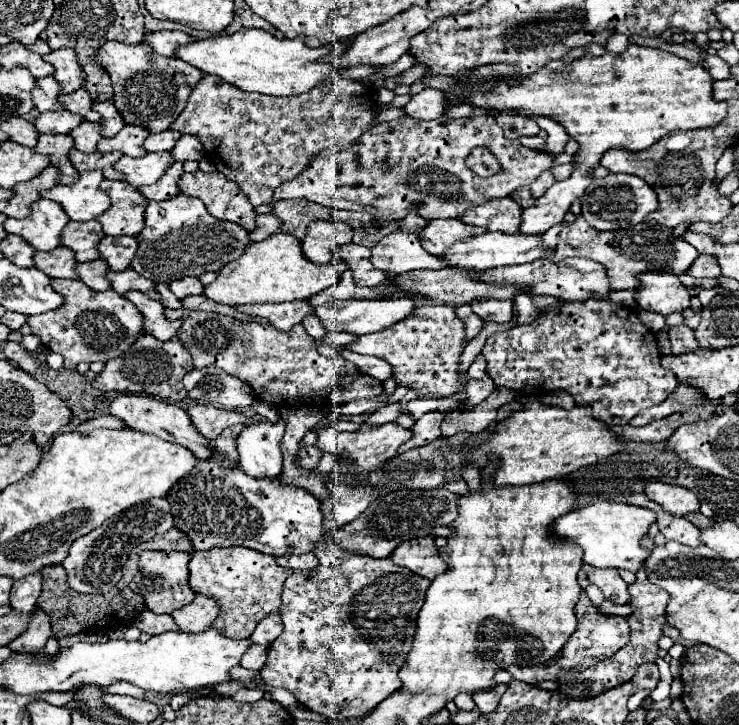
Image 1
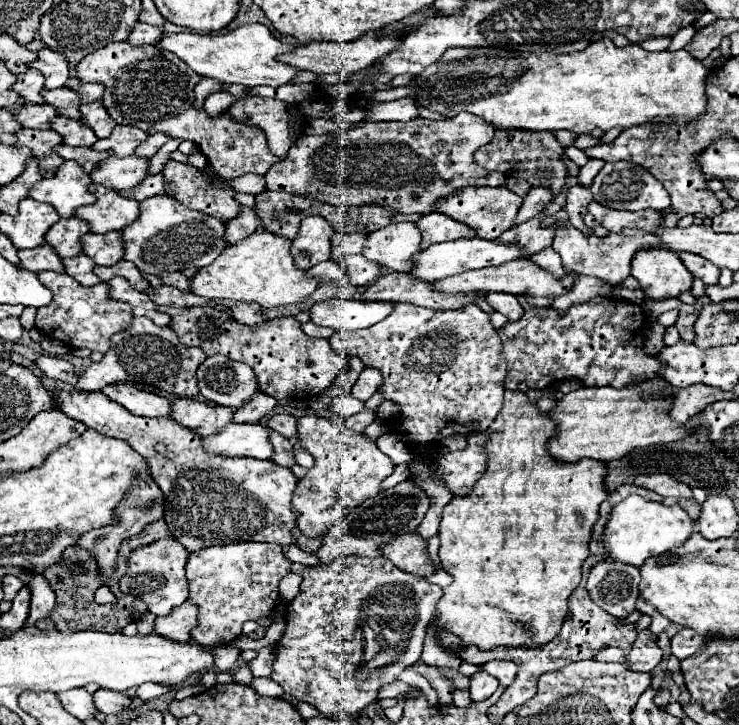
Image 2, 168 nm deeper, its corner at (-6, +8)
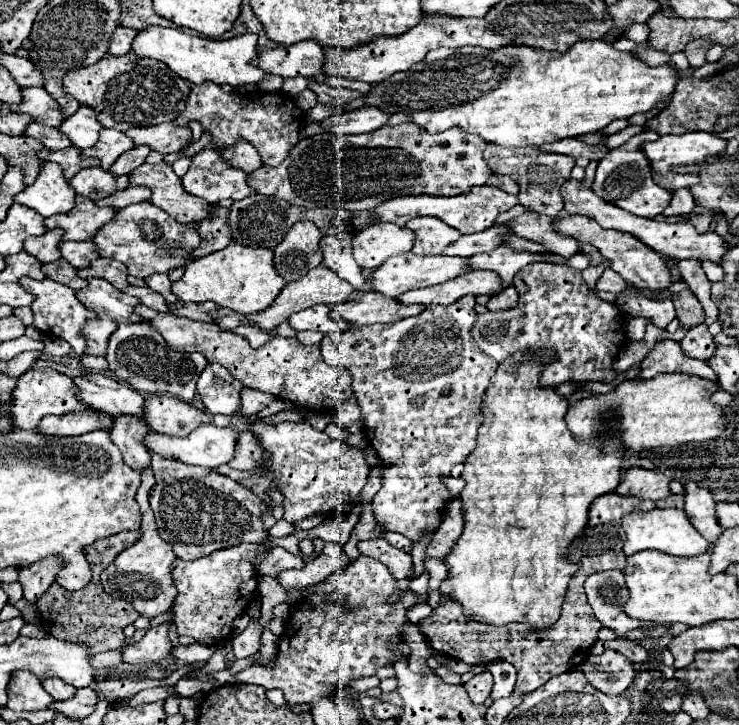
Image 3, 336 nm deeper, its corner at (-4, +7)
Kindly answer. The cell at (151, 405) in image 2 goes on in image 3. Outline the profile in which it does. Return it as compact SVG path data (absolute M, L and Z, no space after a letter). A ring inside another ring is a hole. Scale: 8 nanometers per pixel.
M82 373L74 379L74 387L80 391L80 397L84 403L88 403L88 407L104 411L112 417L120 413L144 413L144 395L126 385L120 385L106 375Z

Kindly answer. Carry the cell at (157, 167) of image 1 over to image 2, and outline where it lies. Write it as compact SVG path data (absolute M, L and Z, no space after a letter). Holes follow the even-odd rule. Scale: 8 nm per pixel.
M116 154L108 156L100 162L100 166L90 174L92 182L104 184L114 190L130 190L148 176L150 158L138 158L136 154L118 158Z

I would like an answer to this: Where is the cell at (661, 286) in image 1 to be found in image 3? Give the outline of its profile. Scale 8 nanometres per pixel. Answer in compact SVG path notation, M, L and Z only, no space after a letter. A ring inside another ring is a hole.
M562 213L554 219L554 231L560 235L568 235L572 239L576 239L582 245L592 245L596 247L604 259L610 261L610 267L622 275L628 283L632 283L634 287L640 289L666 289L672 285L670 279L670 271L662 259L660 253L656 253L654 249L646 247L642 241L638 241L636 237L628 235L628 233L618 233L618 231L610 231L610 229L602 229L594 219L582 217L582 215L568 215Z

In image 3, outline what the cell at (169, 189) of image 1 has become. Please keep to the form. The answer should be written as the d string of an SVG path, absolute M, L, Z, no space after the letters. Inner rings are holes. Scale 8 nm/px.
M126 187L124 191L116 191L108 197L108 205L112 209L122 209L126 205L132 205L132 203L142 203L142 201L148 201L150 197L150 189L146 187Z

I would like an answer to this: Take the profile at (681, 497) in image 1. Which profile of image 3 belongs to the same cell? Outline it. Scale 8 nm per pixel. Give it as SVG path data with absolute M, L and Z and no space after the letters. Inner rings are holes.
M630 467L620 481L620 485L614 489L614 493L624 497L638 497L638 499L664 499L670 495L668 479L662 471L646 471L638 467Z

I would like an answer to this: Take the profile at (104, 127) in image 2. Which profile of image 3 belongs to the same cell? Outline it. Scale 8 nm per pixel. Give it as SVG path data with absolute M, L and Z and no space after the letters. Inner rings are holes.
M80 107L72 117L68 117L60 125L60 131L78 149L92 147L98 141L98 131L100 129L102 129L102 125L96 121L96 115L94 115L94 111L90 107Z

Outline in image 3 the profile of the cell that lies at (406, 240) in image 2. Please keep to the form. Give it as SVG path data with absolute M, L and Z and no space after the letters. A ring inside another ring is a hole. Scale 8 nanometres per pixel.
M374 223L354 235L354 259L362 269L376 269L388 257L410 251L414 237L416 235L406 227L398 227L394 223Z

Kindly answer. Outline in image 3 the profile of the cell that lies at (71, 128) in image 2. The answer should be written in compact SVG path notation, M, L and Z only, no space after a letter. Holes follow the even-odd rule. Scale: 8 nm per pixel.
M30 123L28 125L28 131L24 131L26 137L32 137L32 139L38 139L46 149L66 149L66 147L72 147L70 139L66 139L66 135L62 135L58 129L54 127L44 127L40 123Z

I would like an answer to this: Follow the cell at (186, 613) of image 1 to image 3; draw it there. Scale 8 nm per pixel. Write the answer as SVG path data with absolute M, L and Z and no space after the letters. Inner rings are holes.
M168 623L158 625L154 629L148 629L148 633L136 641L130 643L122 649L122 659L128 665L152 665L152 663L160 663L170 655L172 643L168 641Z

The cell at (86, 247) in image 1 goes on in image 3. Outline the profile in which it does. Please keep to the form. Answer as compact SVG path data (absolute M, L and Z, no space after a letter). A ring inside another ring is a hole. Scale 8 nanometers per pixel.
M52 229L46 231L40 237L28 237L24 241L24 251L36 259L40 259L40 263L52 263L56 259L60 259L60 251L58 251L58 243L60 243L62 233Z

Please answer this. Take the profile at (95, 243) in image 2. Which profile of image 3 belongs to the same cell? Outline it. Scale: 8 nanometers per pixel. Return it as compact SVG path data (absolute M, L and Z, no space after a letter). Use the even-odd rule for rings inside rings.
M66 241L66 243L60 243L60 255L72 267L82 269L82 267L88 267L92 259L98 257L98 251L92 241Z

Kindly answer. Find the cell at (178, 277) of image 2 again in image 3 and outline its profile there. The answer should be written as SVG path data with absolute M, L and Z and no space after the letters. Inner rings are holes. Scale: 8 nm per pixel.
M156 273L156 275L152 275L152 277L148 277L148 279L146 279L146 285L148 285L152 291L160 293L168 303L174 303L174 305L178 305L178 303L180 303L180 301L178 301L178 297L174 297L174 295L172 295L172 291L170 291L172 281L168 279L168 275L160 275L160 273Z

